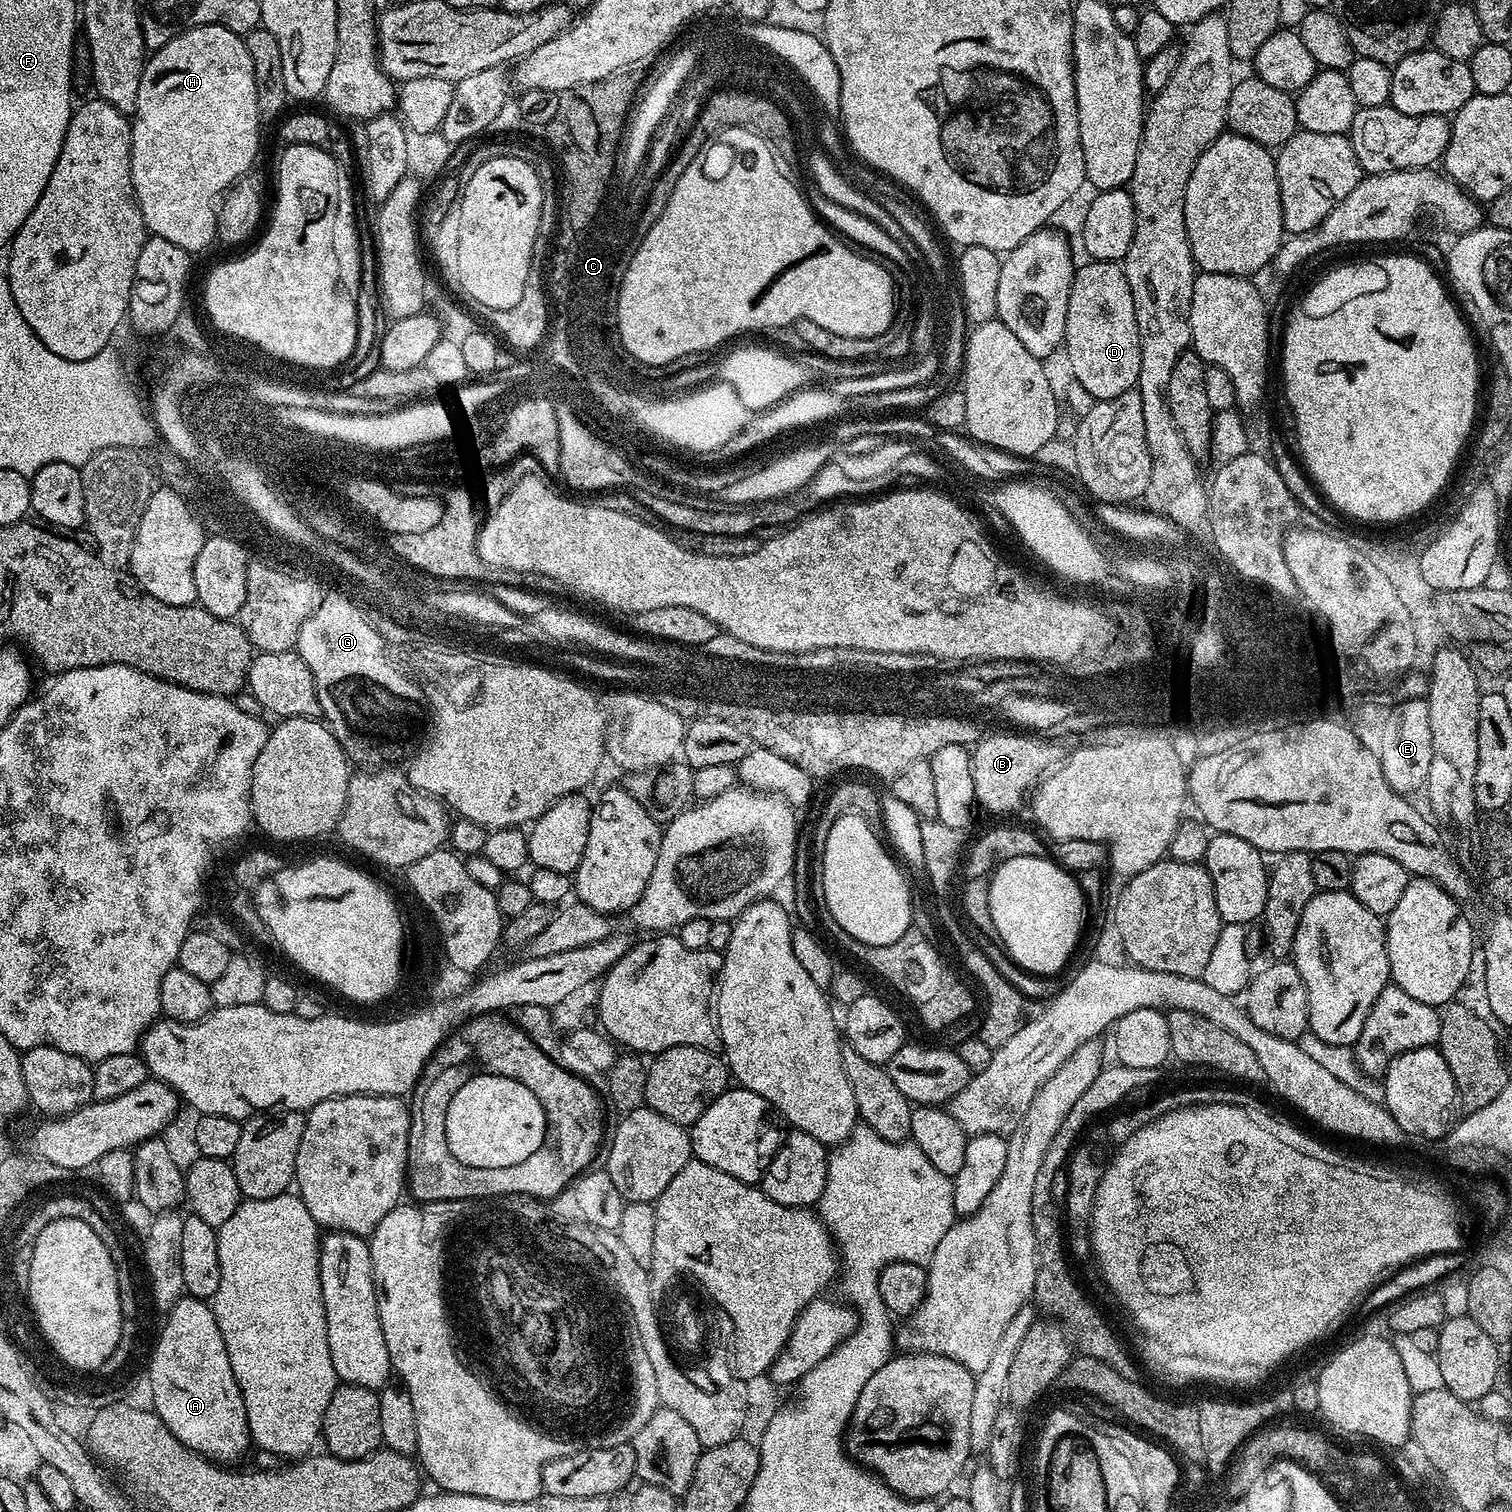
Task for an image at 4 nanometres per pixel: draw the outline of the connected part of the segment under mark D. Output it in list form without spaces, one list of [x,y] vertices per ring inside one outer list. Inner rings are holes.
[[[1089,259],[1087,263],[1081,268],[1079,265],[1072,278],[1062,347],[1069,351],[1076,379],[1097,402],[1118,398],[1136,388],[1140,376],[1140,335],[1134,318],[1134,294],[1130,294],[1130,282],[1126,282],[1123,267],[1115,260]]]

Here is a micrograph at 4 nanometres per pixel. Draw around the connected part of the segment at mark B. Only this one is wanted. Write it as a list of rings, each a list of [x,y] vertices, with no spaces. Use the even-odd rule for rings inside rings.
[[[1000,732],[997,736],[988,734],[970,753],[976,800],[979,807],[988,812],[1012,812],[1023,804],[1025,807],[1026,797],[1037,781],[1061,759],[1054,745],[1044,740],[1031,740],[1028,736],[1015,736],[1012,732]]]

